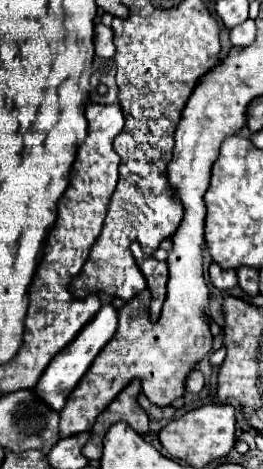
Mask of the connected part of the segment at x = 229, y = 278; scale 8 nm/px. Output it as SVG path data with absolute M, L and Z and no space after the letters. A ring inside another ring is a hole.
M216 263L210 265L210 279L214 283L214 287L218 289L230 289L238 283L238 277L236 277L236 271L234 269L228 269L228 271L222 271Z

